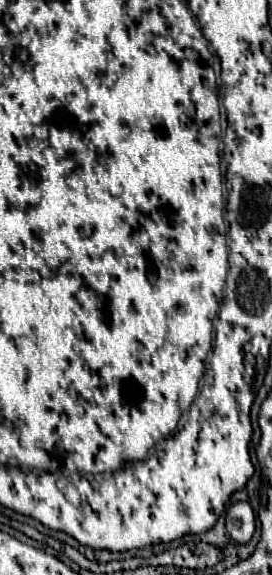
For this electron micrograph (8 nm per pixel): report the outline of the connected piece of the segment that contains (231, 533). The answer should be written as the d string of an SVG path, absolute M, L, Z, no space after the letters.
M234 503L226 515L228 537L234 543L248 543L254 535L254 513L250 503Z

